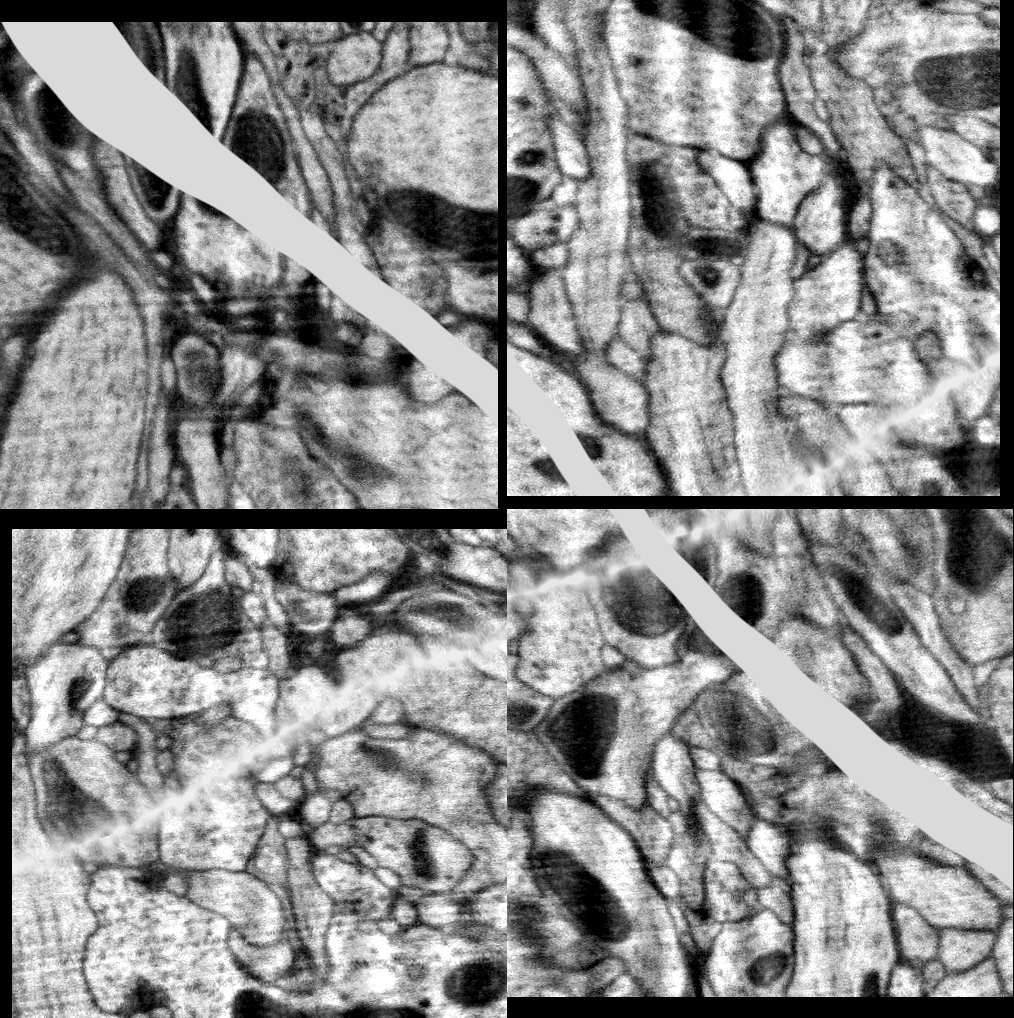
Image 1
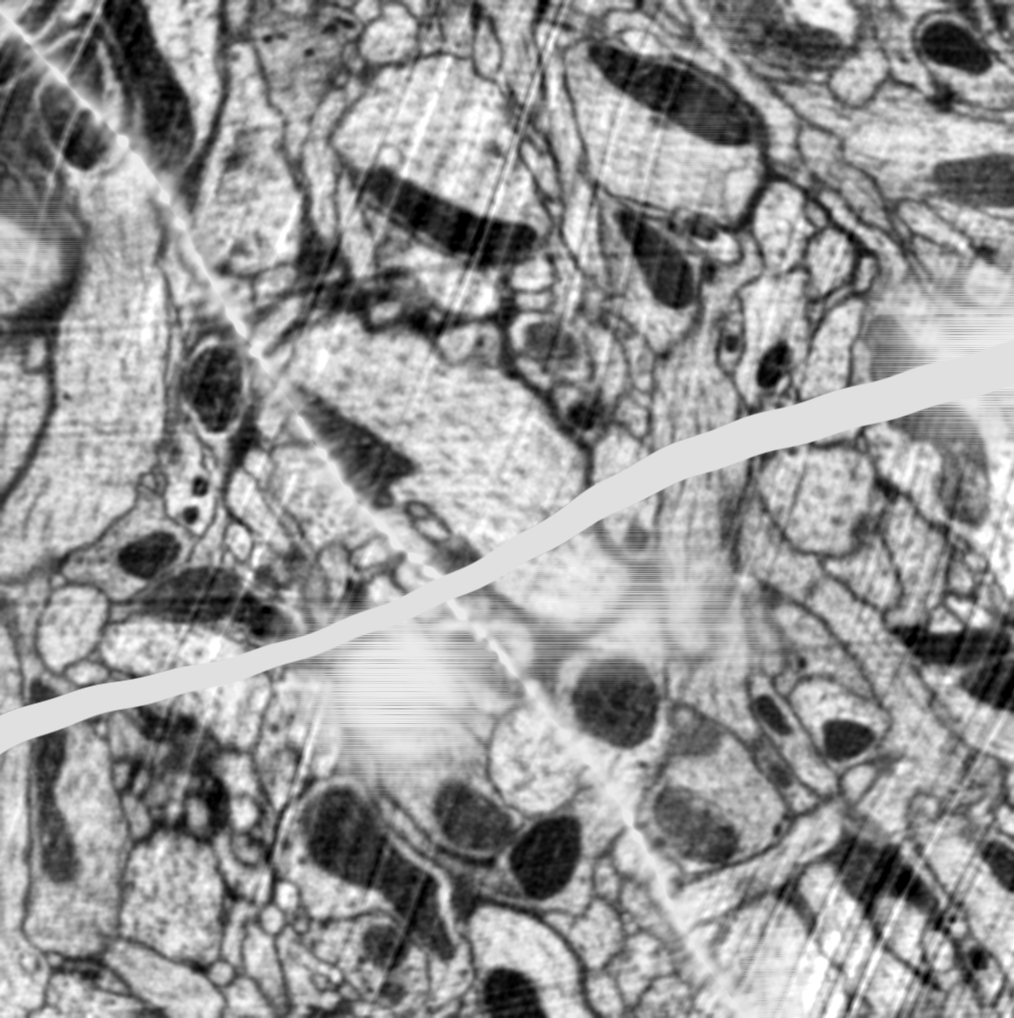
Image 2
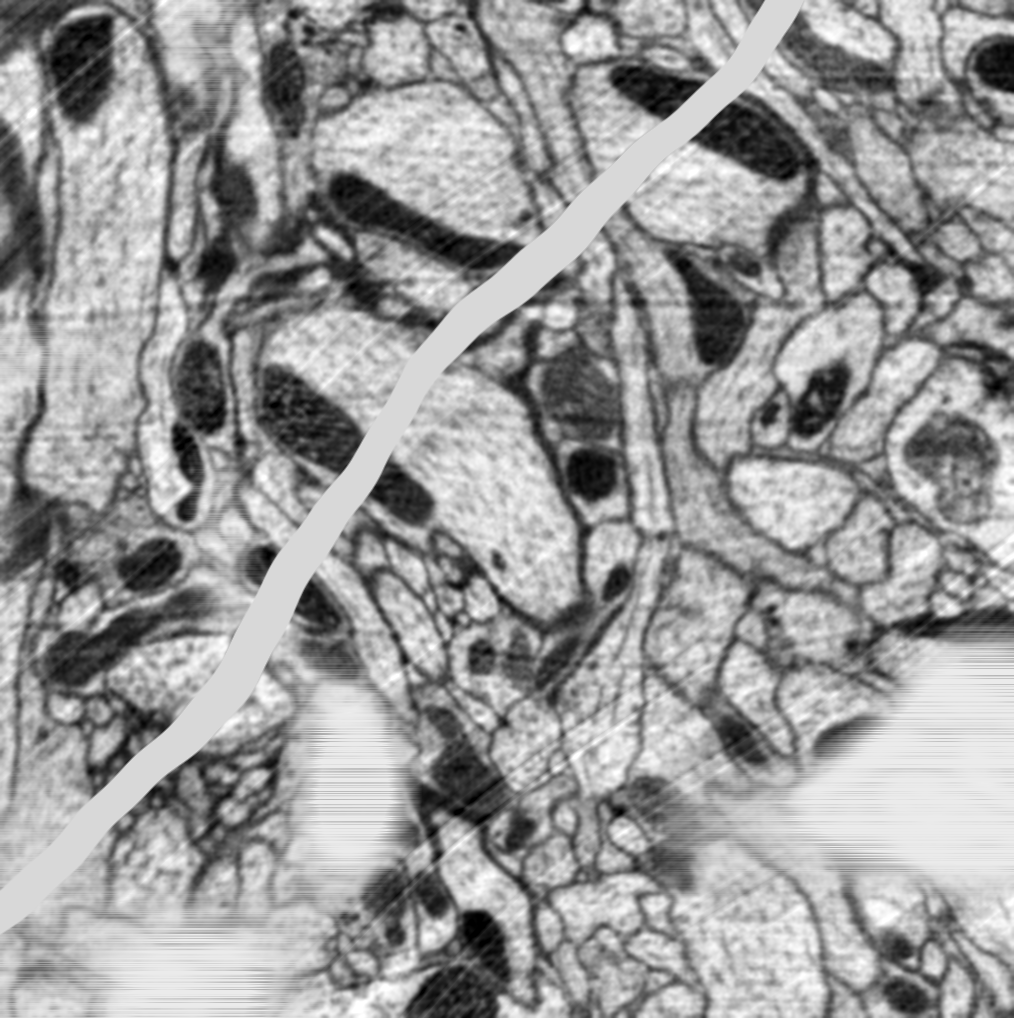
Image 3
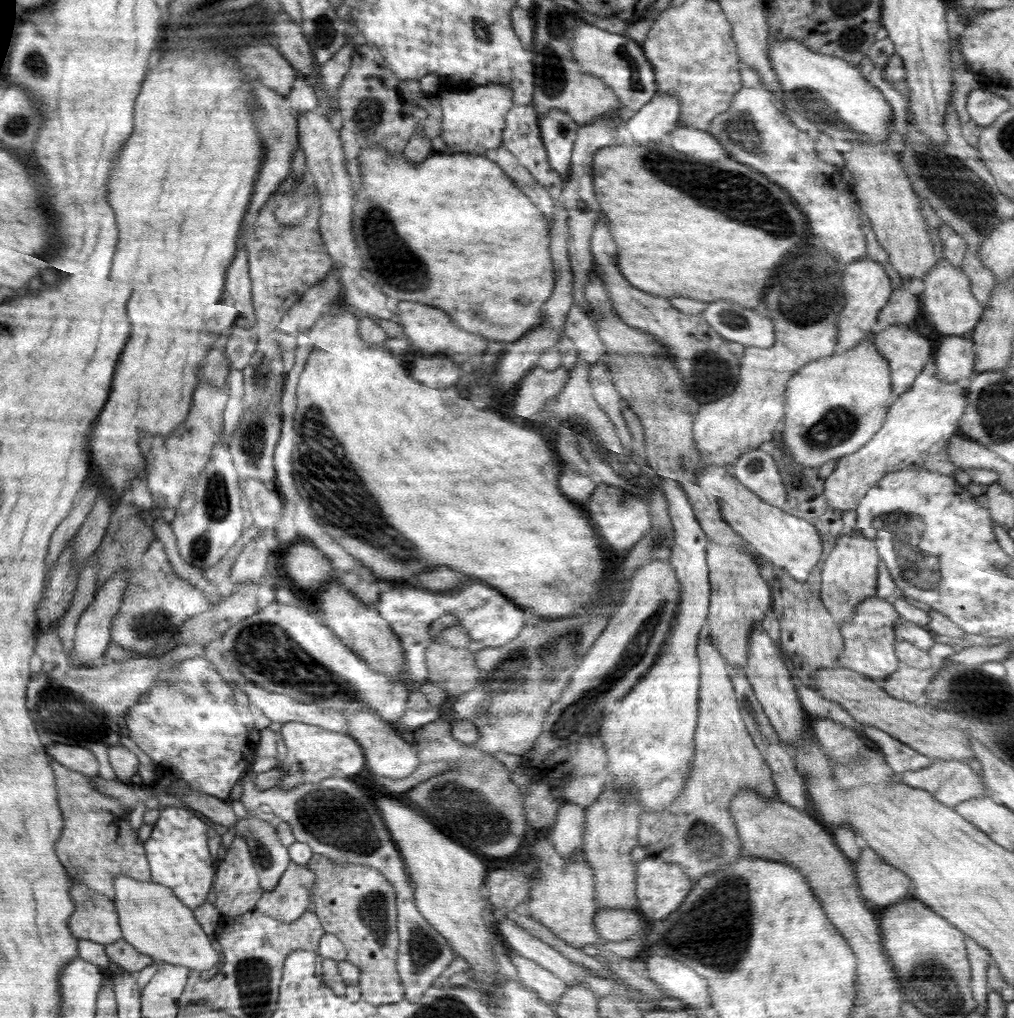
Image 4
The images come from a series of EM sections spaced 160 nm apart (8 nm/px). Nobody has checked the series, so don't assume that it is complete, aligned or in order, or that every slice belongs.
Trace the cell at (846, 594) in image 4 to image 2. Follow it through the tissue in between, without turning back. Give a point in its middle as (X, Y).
(871, 571)

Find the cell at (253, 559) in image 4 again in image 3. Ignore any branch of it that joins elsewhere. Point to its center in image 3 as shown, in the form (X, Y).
(234, 526)

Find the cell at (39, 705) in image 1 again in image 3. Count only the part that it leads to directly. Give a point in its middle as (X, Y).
(82, 607)

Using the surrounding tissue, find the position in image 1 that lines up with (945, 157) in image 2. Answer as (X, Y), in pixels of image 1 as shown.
(930, 52)

